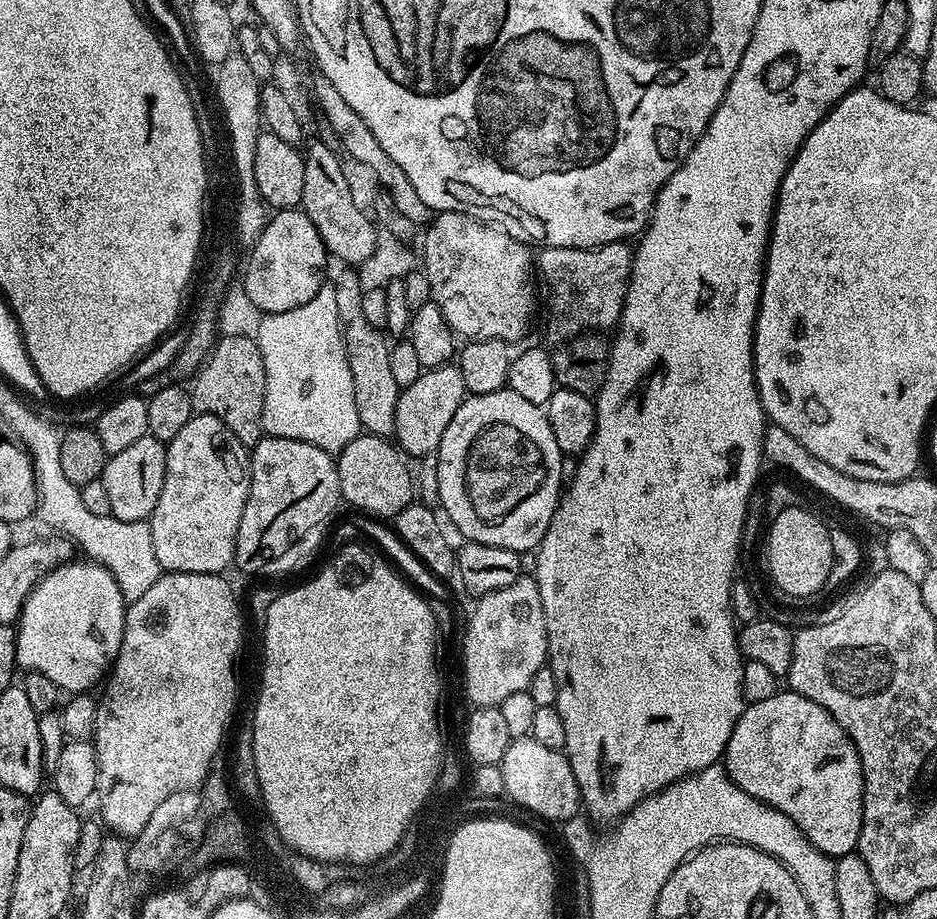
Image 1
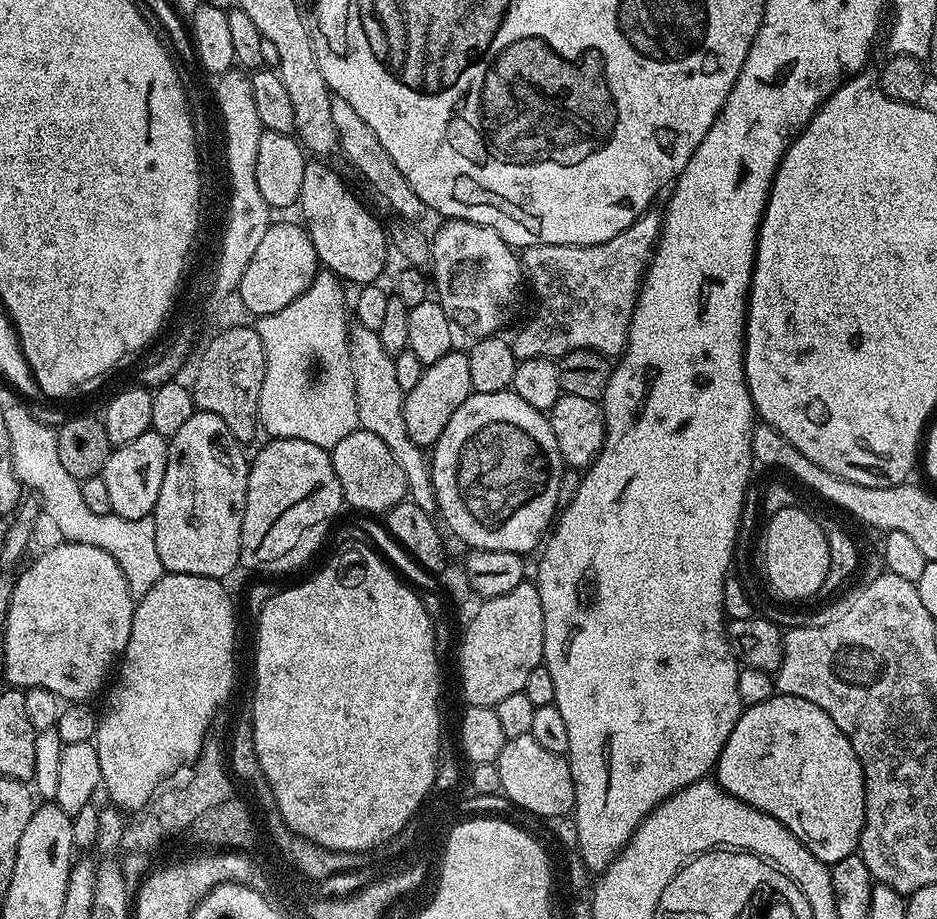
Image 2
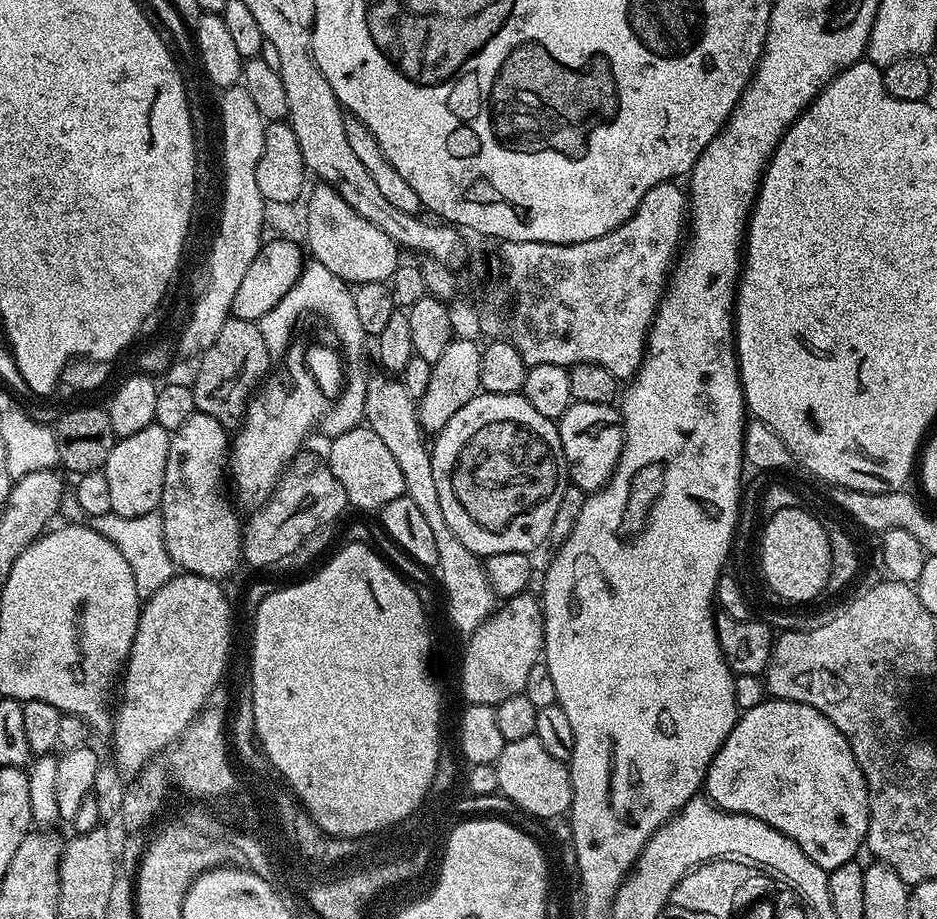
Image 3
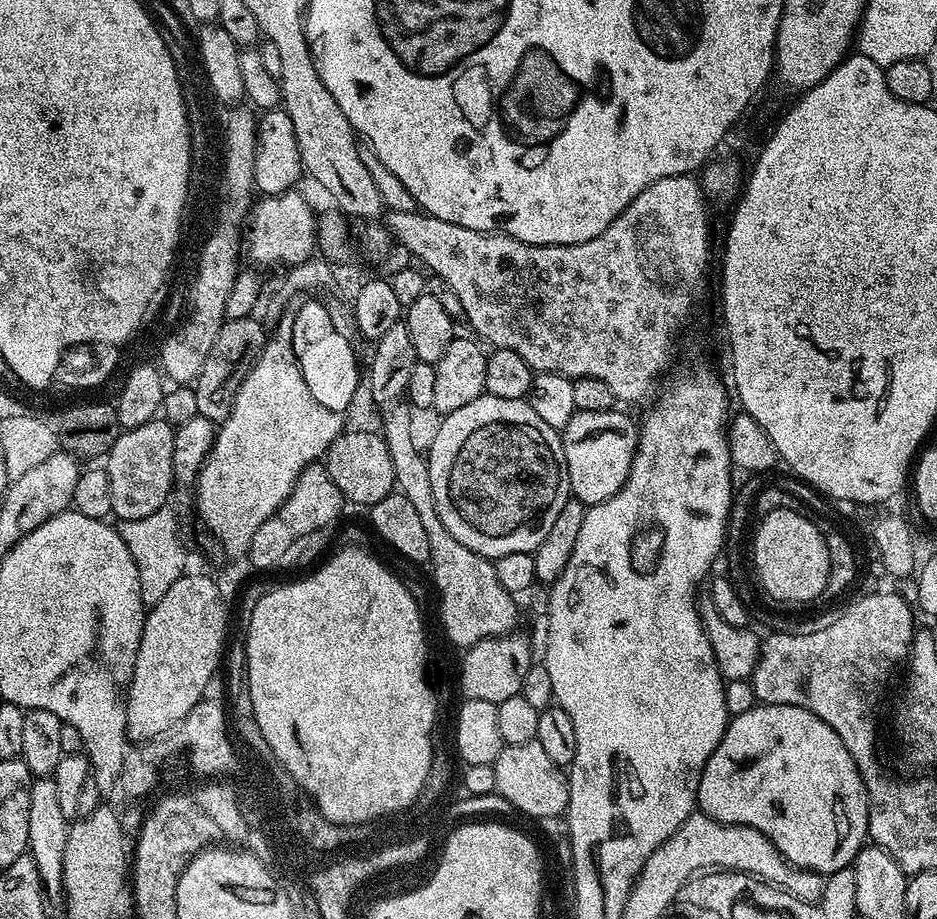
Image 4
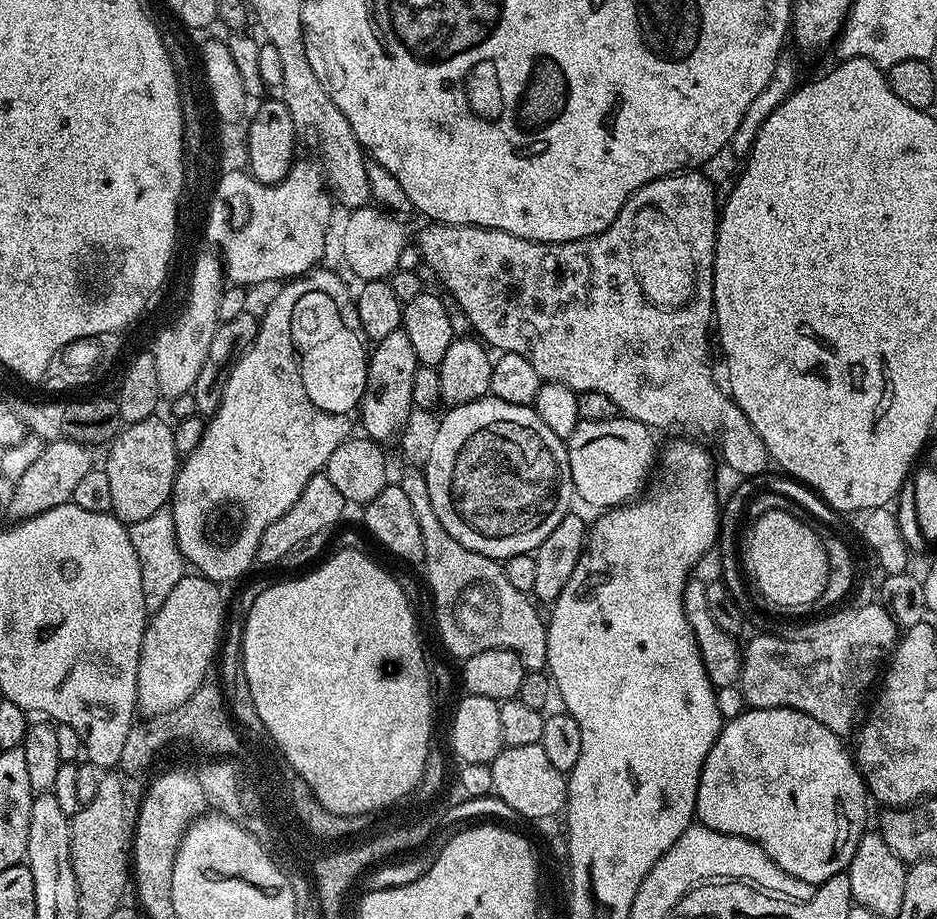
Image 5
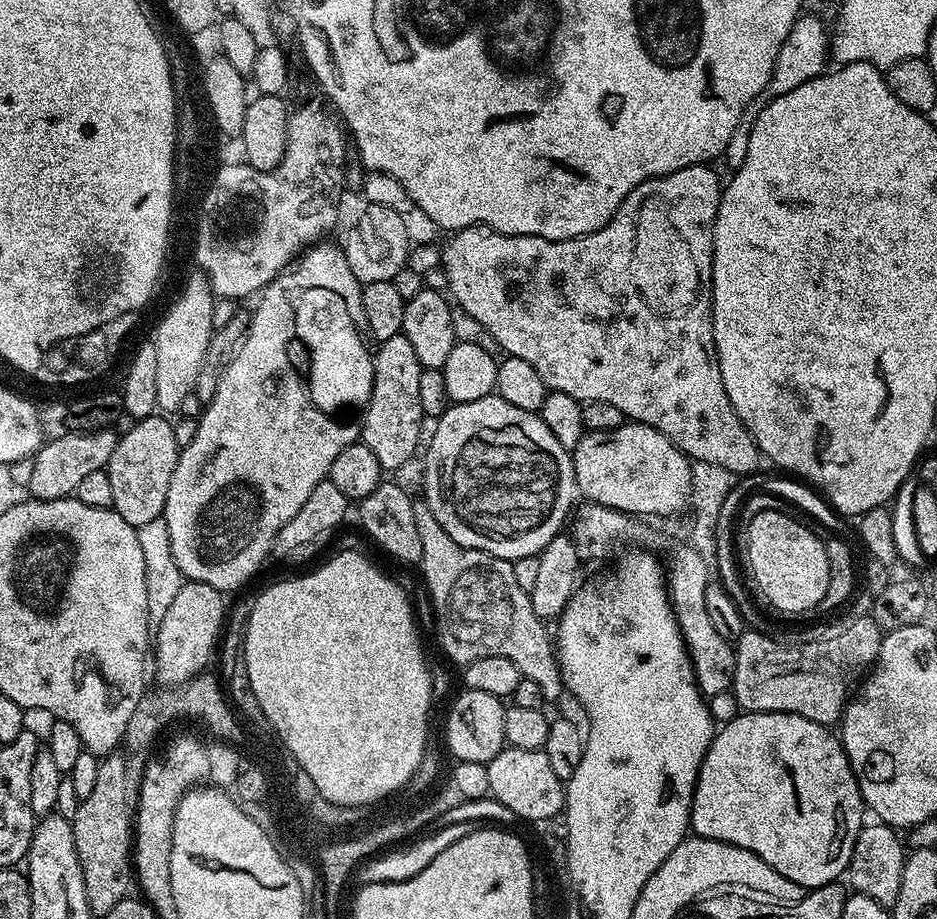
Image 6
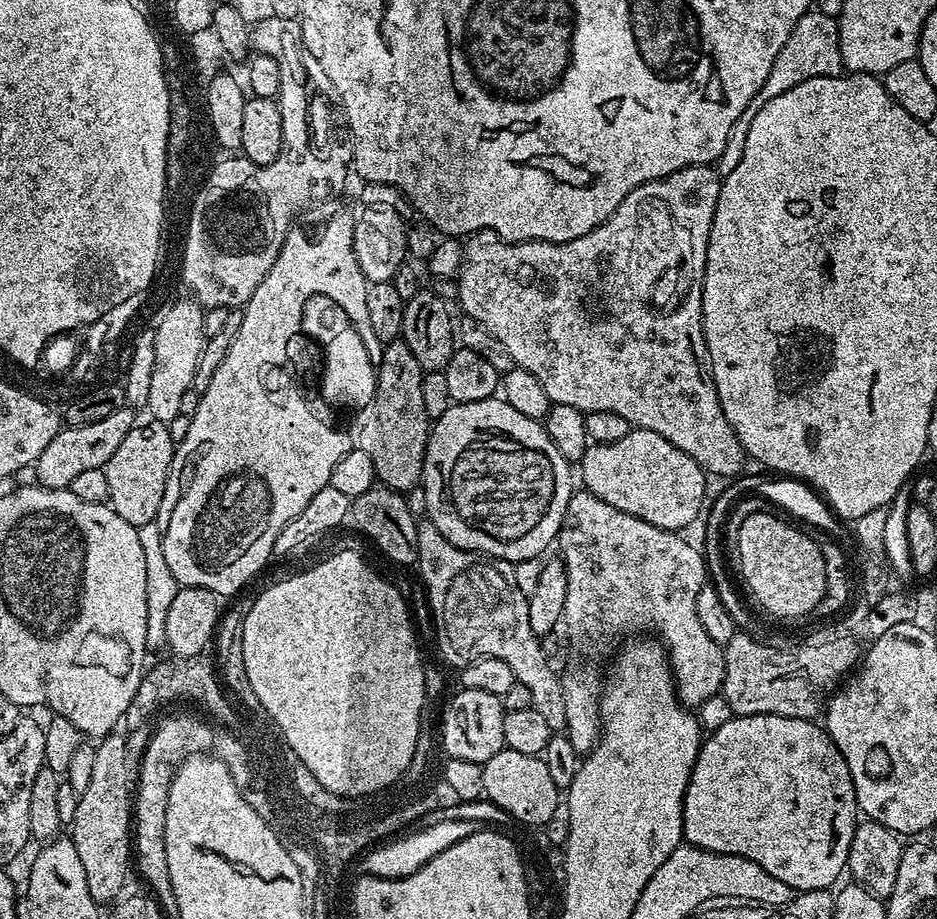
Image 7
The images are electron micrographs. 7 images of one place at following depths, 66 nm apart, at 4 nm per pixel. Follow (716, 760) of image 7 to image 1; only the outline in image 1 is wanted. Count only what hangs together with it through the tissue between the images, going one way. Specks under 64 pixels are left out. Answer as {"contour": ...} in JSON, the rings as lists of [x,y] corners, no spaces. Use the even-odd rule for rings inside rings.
{"contour":[[[781,690],[774,694],[774,698],[765,698],[762,702],[748,704],[734,726],[734,734],[730,734],[730,742],[724,751],[722,764],[723,767],[728,769],[728,777],[738,787],[746,790],[746,794],[750,794],[759,800],[764,800],[770,806],[774,806],[786,813],[800,827],[802,834],[806,834],[806,838],[810,838],[810,842],[814,846],[818,846],[818,850],[822,850],[833,858],[839,858],[857,851],[860,842],[860,831],[862,830],[862,806],[864,805],[864,771],[862,770],[862,762],[852,737],[844,733],[838,721],[818,702],[814,702],[810,698],[806,698],[802,694],[791,690]]]}

